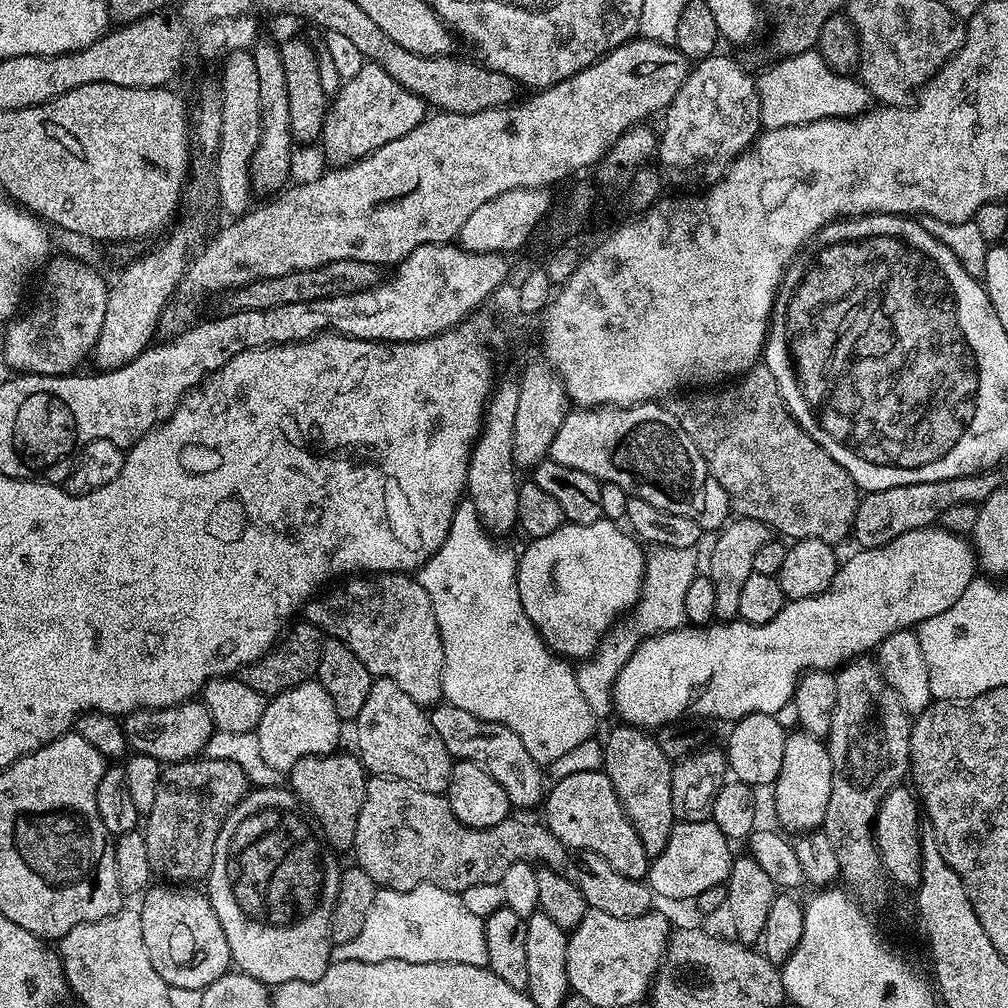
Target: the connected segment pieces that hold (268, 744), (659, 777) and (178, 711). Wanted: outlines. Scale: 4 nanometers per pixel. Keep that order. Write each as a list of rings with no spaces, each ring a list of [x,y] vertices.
[[[313,678],[271,697],[255,733],[266,764],[287,774],[302,758],[337,751],[340,727],[342,721],[334,710],[334,702],[330,702],[330,694]]]
[[[623,722],[617,724],[617,728],[602,740],[604,746],[602,771],[610,778],[618,794],[618,802],[622,802],[626,818],[630,818],[638,839],[642,841],[646,854],[651,858],[666,850],[666,842],[670,842],[672,827],[678,823],[674,814],[672,793],[673,761],[669,760],[666,754],[662,754],[662,746],[658,746],[651,731],[634,724]]]
[[[196,698],[184,704],[175,704],[172,708],[140,708],[123,717],[122,723],[129,749],[133,753],[154,758],[164,766],[197,759],[214,733],[206,706]]]

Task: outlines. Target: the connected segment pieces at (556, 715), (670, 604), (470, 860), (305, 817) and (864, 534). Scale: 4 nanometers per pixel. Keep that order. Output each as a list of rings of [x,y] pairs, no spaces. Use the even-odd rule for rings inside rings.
[[[457,507],[442,546],[418,569],[418,579],[430,596],[442,638],[443,697],[447,703],[474,714],[479,720],[506,725],[522,739],[532,758],[542,766],[550,766],[572,747],[593,739],[598,719],[592,712],[520,712],[520,704],[512,704],[512,620],[520,620],[522,609],[516,578],[517,557],[508,547],[493,540],[475,508]],[[564,724],[580,724],[580,728],[564,728]]]
[[[657,548],[647,553],[644,565],[644,578],[640,598],[636,601],[628,620],[628,632],[616,640],[615,655],[627,657],[637,651],[638,641],[642,636],[654,636],[658,630],[674,630],[686,624],[686,589],[698,575],[696,568],[697,553],[691,548]]]
[[[368,776],[351,851],[356,852],[355,863],[370,874],[374,883],[390,890],[405,892],[429,884],[468,894],[471,888],[499,885],[502,874],[514,862],[526,862],[562,872],[582,890],[589,908],[614,914],[614,918],[638,918],[654,908],[654,893],[644,880],[618,874],[606,858],[593,852],[573,855],[543,823],[527,824],[509,818],[498,826],[471,828],[454,814],[447,795],[427,792],[396,776]]]
[[[253,787],[247,796],[236,803],[236,807],[229,812],[224,824],[220,827],[220,833],[216,839],[216,853],[212,870],[206,877],[206,895],[210,906],[214,906],[214,914],[218,914],[218,922],[222,922],[222,934],[226,934],[226,942],[230,946],[232,964],[237,969],[254,978],[258,978],[263,984],[275,986],[286,982],[314,982],[326,974],[330,963],[330,929],[332,926],[332,911],[336,905],[336,895],[340,885],[342,864],[339,864],[337,853],[329,848],[323,832],[320,831],[315,820],[300,803],[295,792],[287,787]]]
[[[995,471],[975,472],[969,476],[946,478],[938,482],[918,482],[906,486],[894,486],[890,490],[864,492],[856,506],[856,517],[852,523],[851,535],[856,536],[860,548],[880,548],[889,544],[898,534],[906,534],[910,530],[927,528],[939,521],[942,510],[959,504],[984,503],[994,490],[999,488],[1002,480],[996,477]]]

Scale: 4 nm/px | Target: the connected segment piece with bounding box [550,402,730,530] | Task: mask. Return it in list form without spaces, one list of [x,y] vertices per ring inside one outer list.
[[[656,402],[632,404],[629,408],[615,406],[597,406],[595,408],[577,407],[565,416],[562,426],[554,434],[550,459],[562,462],[562,466],[574,466],[574,470],[583,470],[595,480],[605,484],[617,484],[627,492],[629,497],[637,496],[650,506],[658,506],[658,510],[666,510],[670,514],[682,514],[694,522],[702,530],[719,530],[724,527],[730,516],[728,495],[722,485],[712,477],[706,458],[694,446],[694,438],[678,426],[678,418],[667,408],[659,408]]]

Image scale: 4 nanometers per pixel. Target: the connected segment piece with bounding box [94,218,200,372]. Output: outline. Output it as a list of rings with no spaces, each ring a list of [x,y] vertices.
[[[192,218],[184,221],[157,248],[150,249],[145,256],[126,265],[120,277],[111,281],[106,298],[106,318],[102,321],[102,334],[98,334],[94,349],[95,367],[99,371],[109,372],[126,366],[153,343],[160,326],[160,316],[169,307],[168,298],[177,293],[188,270],[193,255],[192,243],[198,236],[199,228],[199,224]]]

